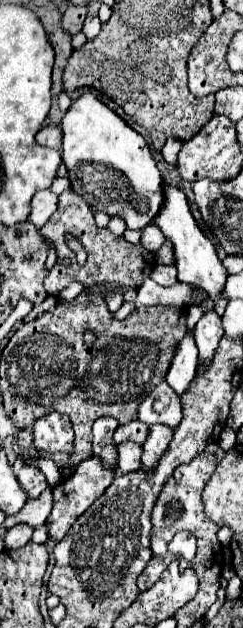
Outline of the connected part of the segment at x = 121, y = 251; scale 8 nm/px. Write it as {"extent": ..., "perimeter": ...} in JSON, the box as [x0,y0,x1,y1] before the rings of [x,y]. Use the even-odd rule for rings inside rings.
{"extent":[39,189,149,295],"perimeter":[[[71,189],[63,191],[59,195],[59,205],[57,205],[57,211],[51,215],[51,219],[39,229],[41,235],[49,237],[55,247],[57,247],[57,255],[59,259],[71,259],[71,265],[69,267],[63,267],[63,265],[57,265],[49,271],[49,275],[45,277],[45,291],[51,293],[51,295],[57,295],[61,289],[65,289],[69,283],[77,281],[81,283],[85,289],[89,287],[95,287],[95,285],[101,285],[101,287],[109,287],[109,289],[123,289],[123,287],[137,287],[145,273],[149,271],[149,263],[147,263],[147,249],[143,249],[143,245],[133,245],[129,241],[125,241],[123,237],[115,237],[109,229],[101,229],[97,227],[95,223],[95,213],[91,211],[91,207],[81,199],[77,197]],[[65,233],[73,233],[75,237],[81,239],[85,251],[87,251],[87,261],[85,265],[77,265],[77,261],[73,259],[71,253],[67,253],[67,245],[65,245],[65,239],[63,235]]]}

